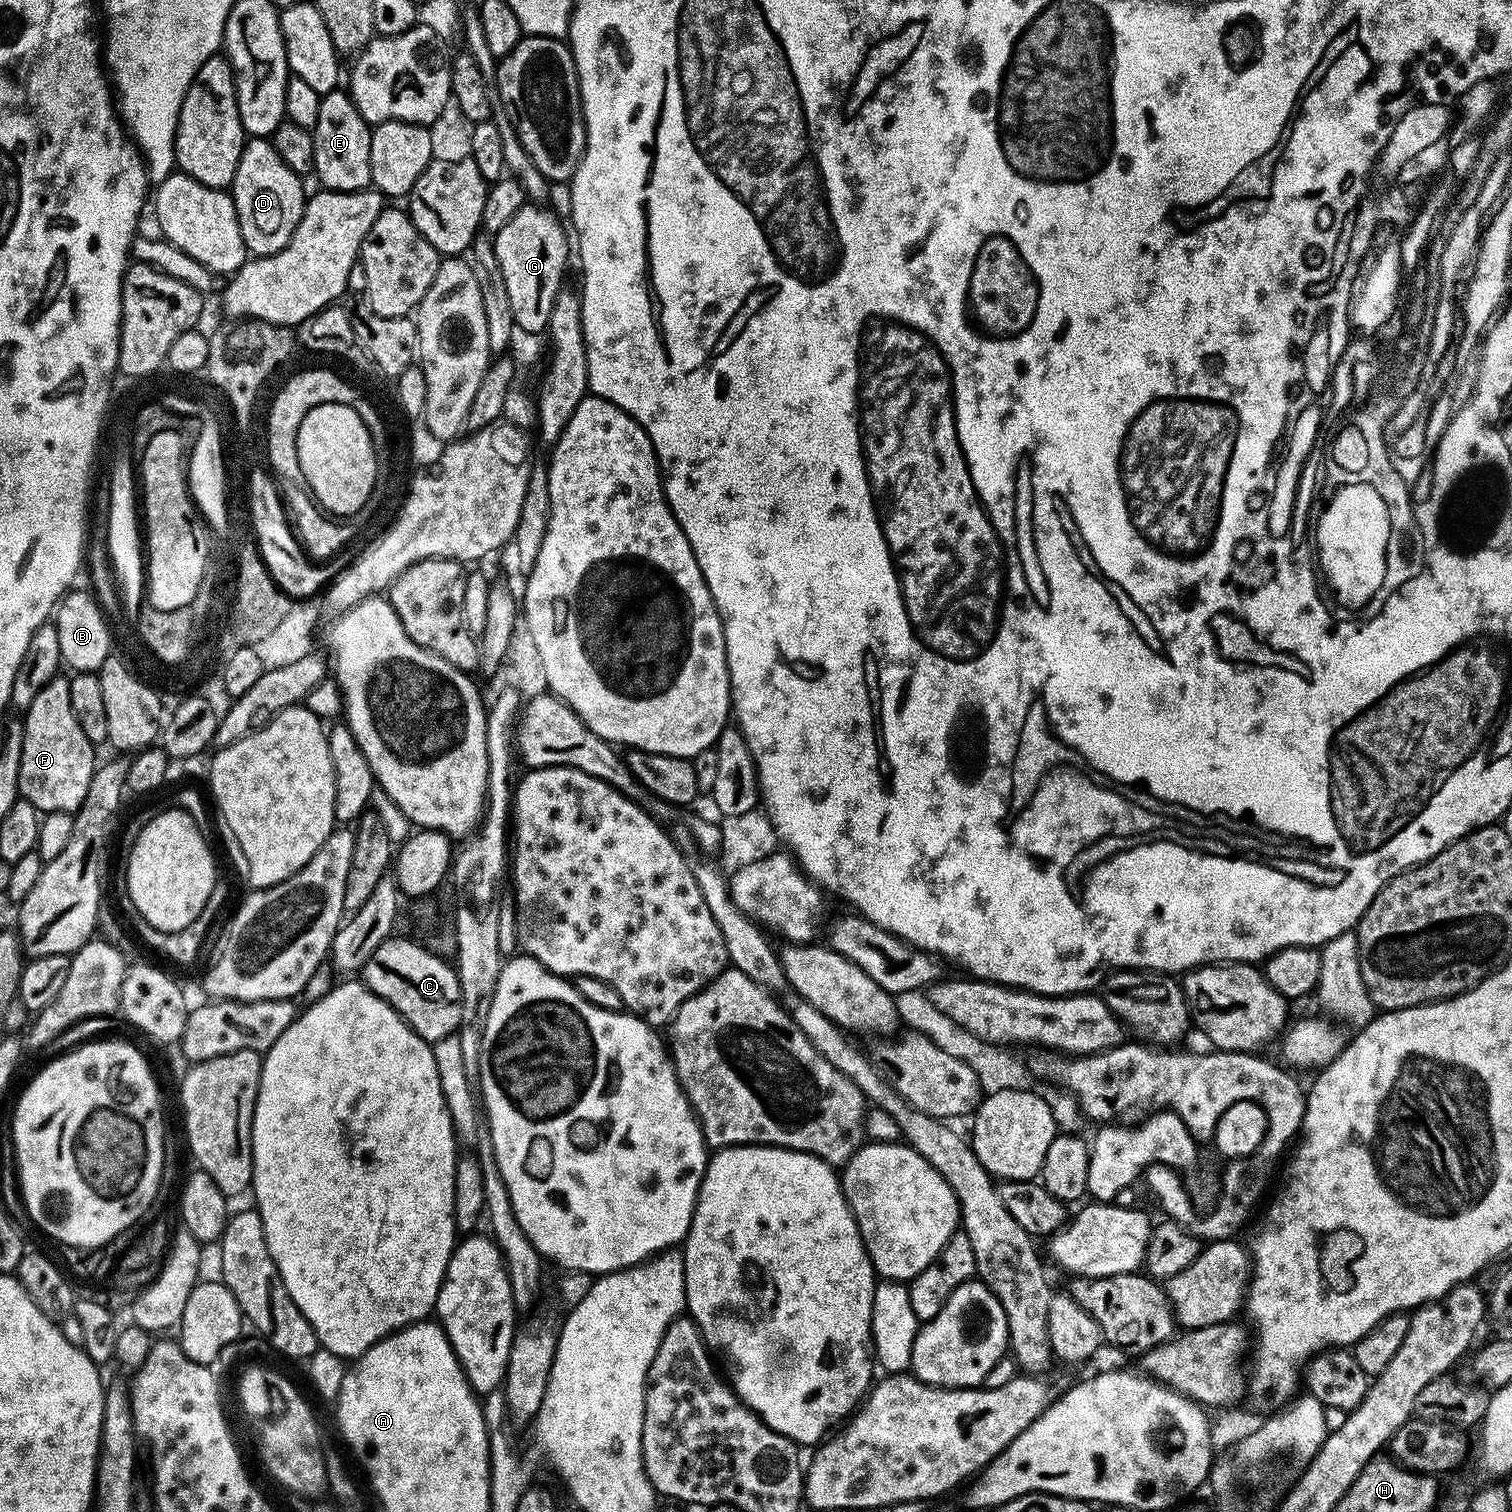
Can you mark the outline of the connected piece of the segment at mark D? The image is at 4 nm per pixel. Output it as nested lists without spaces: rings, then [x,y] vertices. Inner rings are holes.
[[[252,138],[245,143],[230,195],[236,203],[244,247],[253,257],[274,254],[290,242],[306,203],[306,191],[300,182],[301,177],[279,156],[271,139]]]

